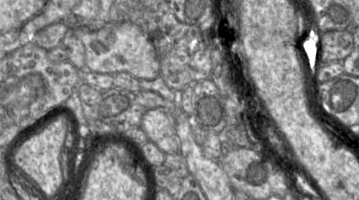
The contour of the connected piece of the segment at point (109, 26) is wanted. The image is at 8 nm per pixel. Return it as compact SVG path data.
M108 22L99 30L71 29L77 30L77 36L85 48L85 69L96 73L114 75L126 72L138 80L153 80L160 75L160 64L152 41L144 31L130 22Z

